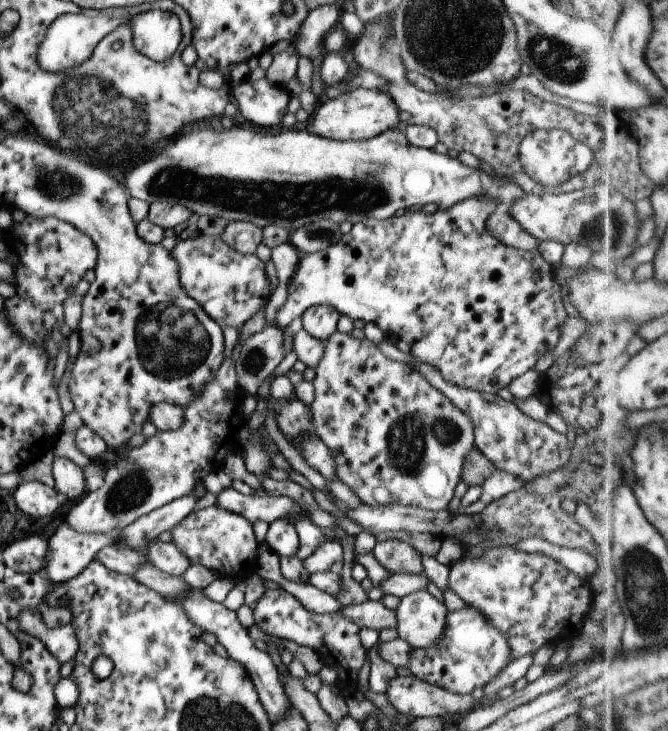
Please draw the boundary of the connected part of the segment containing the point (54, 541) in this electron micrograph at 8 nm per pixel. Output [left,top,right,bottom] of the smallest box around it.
[44,523,121,585]

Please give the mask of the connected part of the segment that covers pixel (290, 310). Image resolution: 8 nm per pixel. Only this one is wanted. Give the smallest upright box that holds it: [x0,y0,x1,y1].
[274,197,567,394]

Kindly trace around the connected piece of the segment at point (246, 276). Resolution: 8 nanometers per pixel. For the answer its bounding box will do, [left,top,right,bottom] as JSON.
[171,235,270,330]

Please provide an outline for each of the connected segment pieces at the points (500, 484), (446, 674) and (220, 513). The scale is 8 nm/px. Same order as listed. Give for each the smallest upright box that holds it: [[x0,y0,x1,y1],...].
[[450,471,530,516],[410,606,510,695],[165,506,259,577]]

